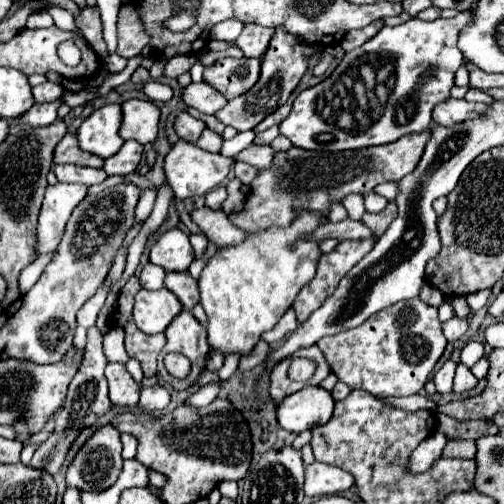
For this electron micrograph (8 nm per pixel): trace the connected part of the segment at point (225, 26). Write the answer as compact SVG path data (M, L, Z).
M229 18L229 20L225 20L225 22L219 22L219 24L211 30L211 38L215 38L215 40L225 40L225 42L235 40L235 38L241 34L243 26L245 26L243 22L235 20L235 18Z

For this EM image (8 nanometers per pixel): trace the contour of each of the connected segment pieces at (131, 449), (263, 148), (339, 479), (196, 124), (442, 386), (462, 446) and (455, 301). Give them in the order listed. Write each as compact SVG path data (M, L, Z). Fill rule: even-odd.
M121 434L121 442L123 442L123 458L131 460L137 454L137 438L133 434Z
M249 144L245 150L241 150L235 156L235 160L243 160L243 162L263 170L263 168L271 166L273 154L275 154L275 150L271 146L267 146L267 144Z
M313 462L305 468L305 494L309 498L345 492L353 484L355 484L355 478L337 466Z
M179 114L177 122L175 122L175 130L177 134L185 140L185 142L193 142L199 138L201 130L205 128L205 122L189 116L189 114Z
M447 360L439 370L437 374L433 376L433 382L437 386L437 392L439 394L447 394L453 390L453 376L455 376L455 368L457 364L453 360Z
M447 442L443 448L443 456L447 458L475 458L473 442Z
M451 298L451 306L453 306L453 316L455 318L461 318L461 320L469 318L471 308L469 308L469 304L467 304L465 298Z

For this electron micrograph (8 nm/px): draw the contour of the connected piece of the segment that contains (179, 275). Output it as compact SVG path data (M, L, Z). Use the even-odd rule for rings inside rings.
M169 272L165 276L165 288L169 288L181 300L185 310L193 310L193 306L199 302L197 280L193 280L189 272Z

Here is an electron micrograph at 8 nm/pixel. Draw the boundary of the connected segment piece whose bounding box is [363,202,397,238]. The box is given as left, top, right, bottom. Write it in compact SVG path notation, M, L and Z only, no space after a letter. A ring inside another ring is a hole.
M389 202L389 204L385 206L385 210L381 210L381 212L377 212L377 214L365 212L365 214L363 214L363 224L365 224L367 228L371 228L371 232L379 238L379 236L383 236L383 232L389 228L391 220L395 220L395 216L397 216L397 204L395 204L395 202Z

